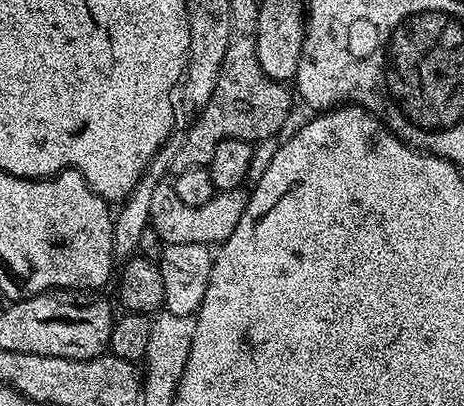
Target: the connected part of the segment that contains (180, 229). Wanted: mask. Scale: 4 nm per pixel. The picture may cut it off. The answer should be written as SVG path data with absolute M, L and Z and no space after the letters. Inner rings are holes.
M162 182L155 189L151 198L151 211L148 226L159 233L162 244L187 245L188 243L203 243L206 245L220 245L235 233L235 225L239 225L239 217L243 217L245 200L244 190L217 191L211 201L198 207L183 205L175 193L175 189L168 182Z

